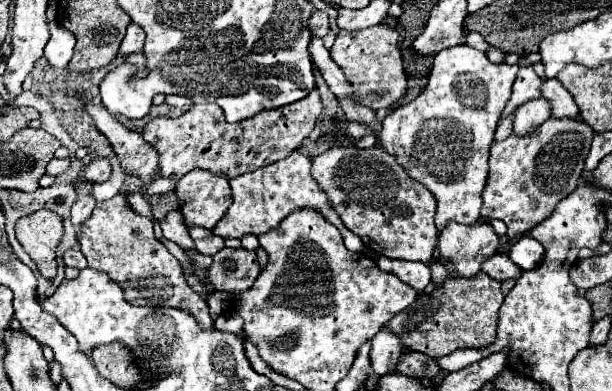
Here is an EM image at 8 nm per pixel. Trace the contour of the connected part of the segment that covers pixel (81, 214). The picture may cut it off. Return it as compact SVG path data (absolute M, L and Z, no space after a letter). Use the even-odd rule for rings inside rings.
M77 182L77 190L79 190L79 198L71 208L71 222L75 228L79 228L93 212L95 208L95 198L91 196L91 186L87 182Z

